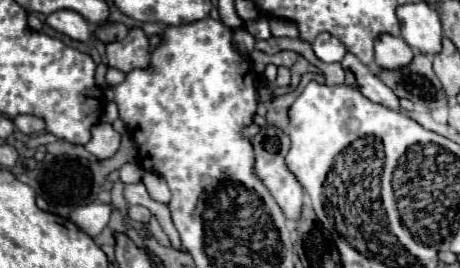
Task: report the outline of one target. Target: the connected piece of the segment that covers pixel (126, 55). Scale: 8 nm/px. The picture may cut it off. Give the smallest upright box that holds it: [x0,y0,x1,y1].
[105,28,149,74]

